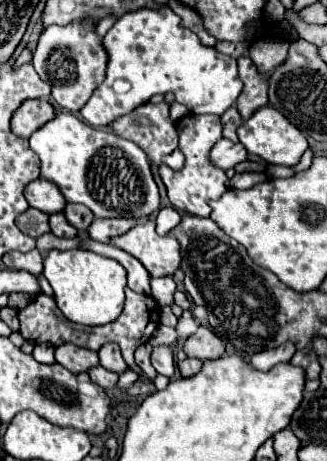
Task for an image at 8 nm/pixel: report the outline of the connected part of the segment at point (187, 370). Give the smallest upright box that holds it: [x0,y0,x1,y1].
[177,357,201,377]

